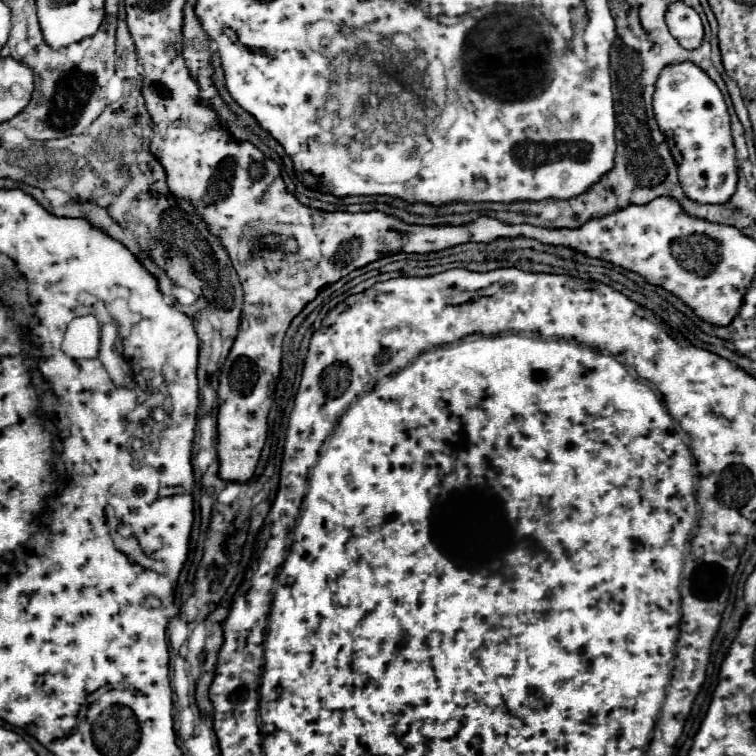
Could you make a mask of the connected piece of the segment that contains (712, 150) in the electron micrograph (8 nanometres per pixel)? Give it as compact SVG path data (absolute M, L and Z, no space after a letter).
M693 62L665 66L653 92L653 112L677 160L679 182L691 200L725 204L737 186L737 158L727 104L717 84Z

